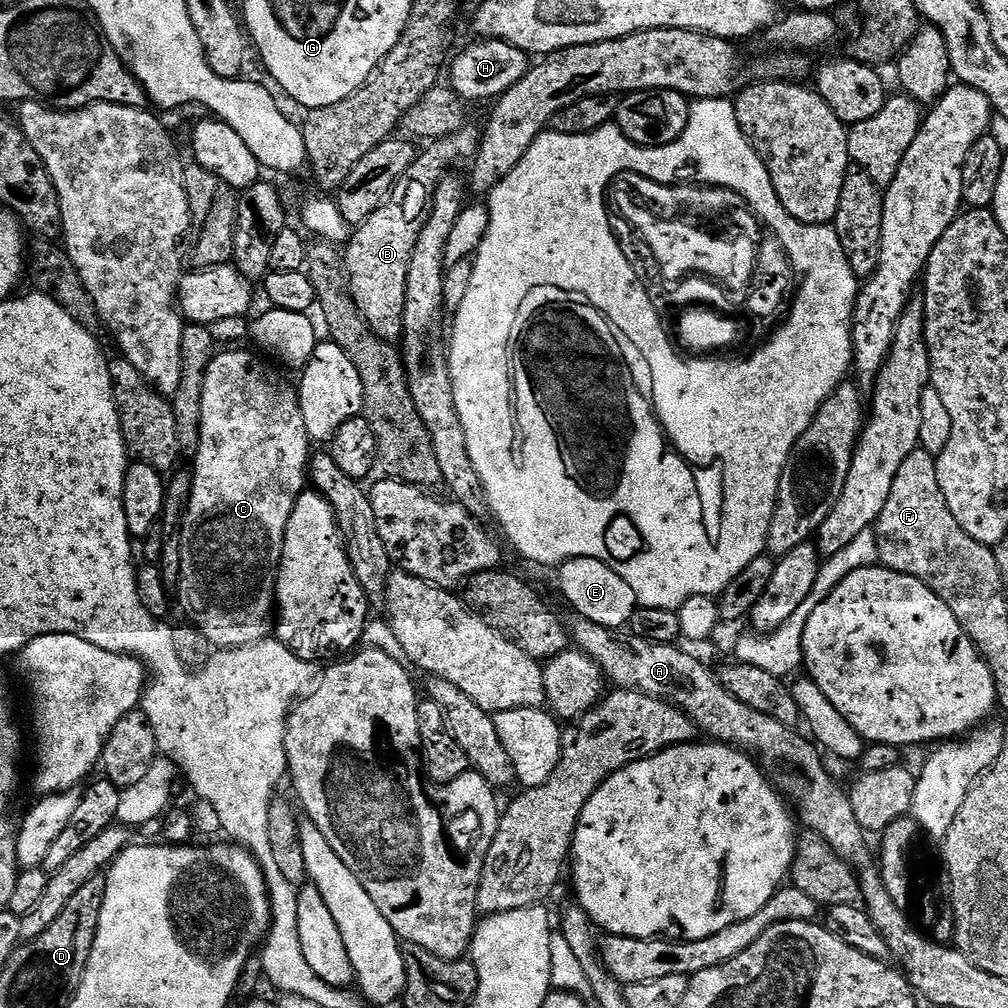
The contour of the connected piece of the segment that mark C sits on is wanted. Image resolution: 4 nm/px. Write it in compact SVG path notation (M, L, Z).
M224 350L213 355L210 366L206 370L206 378L202 386L202 426L200 427L200 445L194 457L196 469L191 469L192 492L189 494L188 508L184 512L181 530L181 576L178 595L188 611L187 619L196 625L202 634L212 643L213 649L227 650L257 644L259 640L269 639L274 628L274 609L276 606L276 576L280 573L280 559L284 549L286 526L290 522L290 514L294 510L296 500L306 488L306 473L310 463L310 441L306 422L302 422L302 406L297 389L292 388L284 380L279 380L262 361L259 355L251 356L240 350Z

